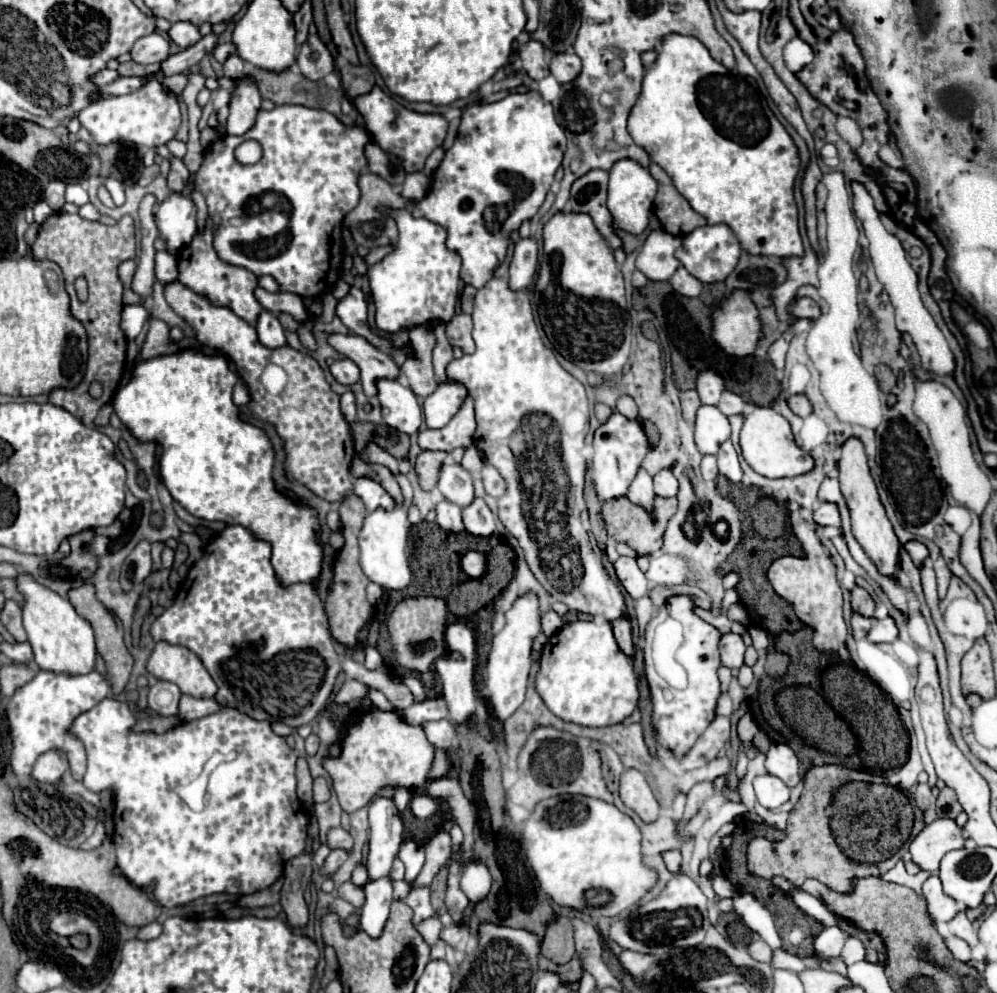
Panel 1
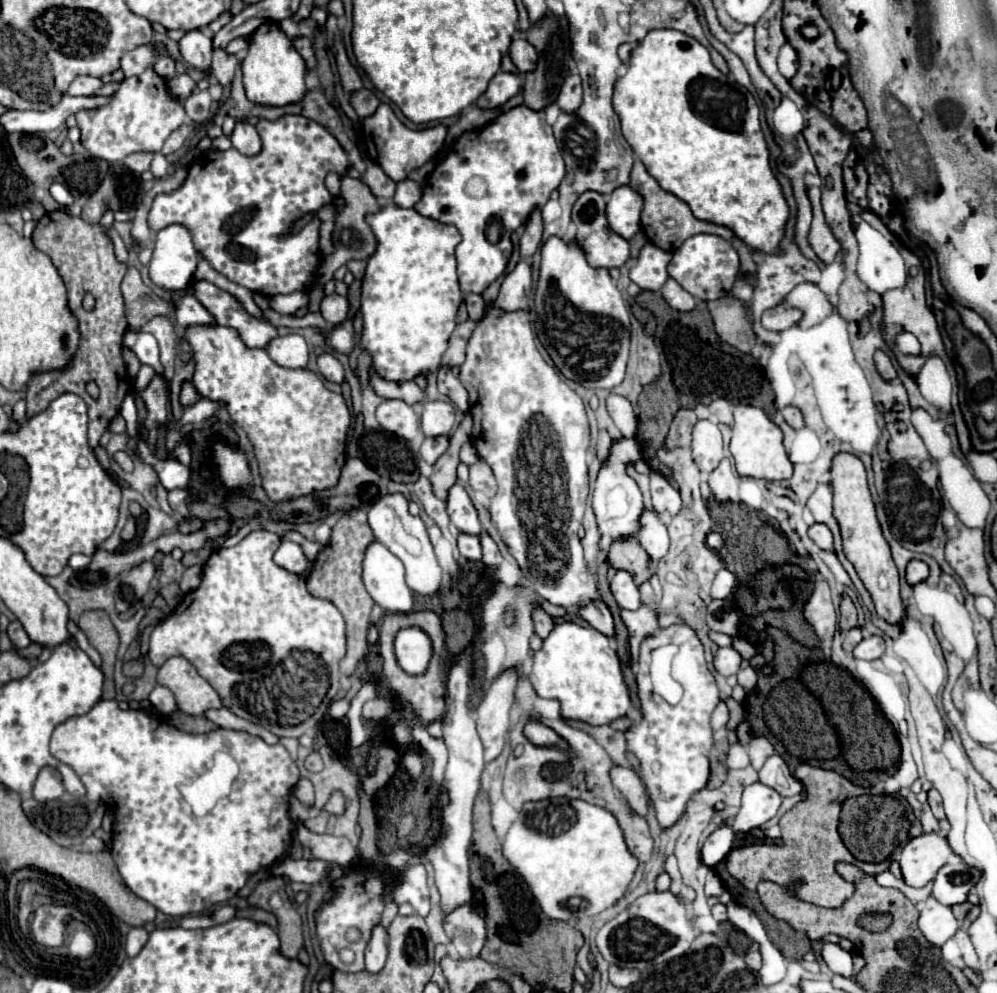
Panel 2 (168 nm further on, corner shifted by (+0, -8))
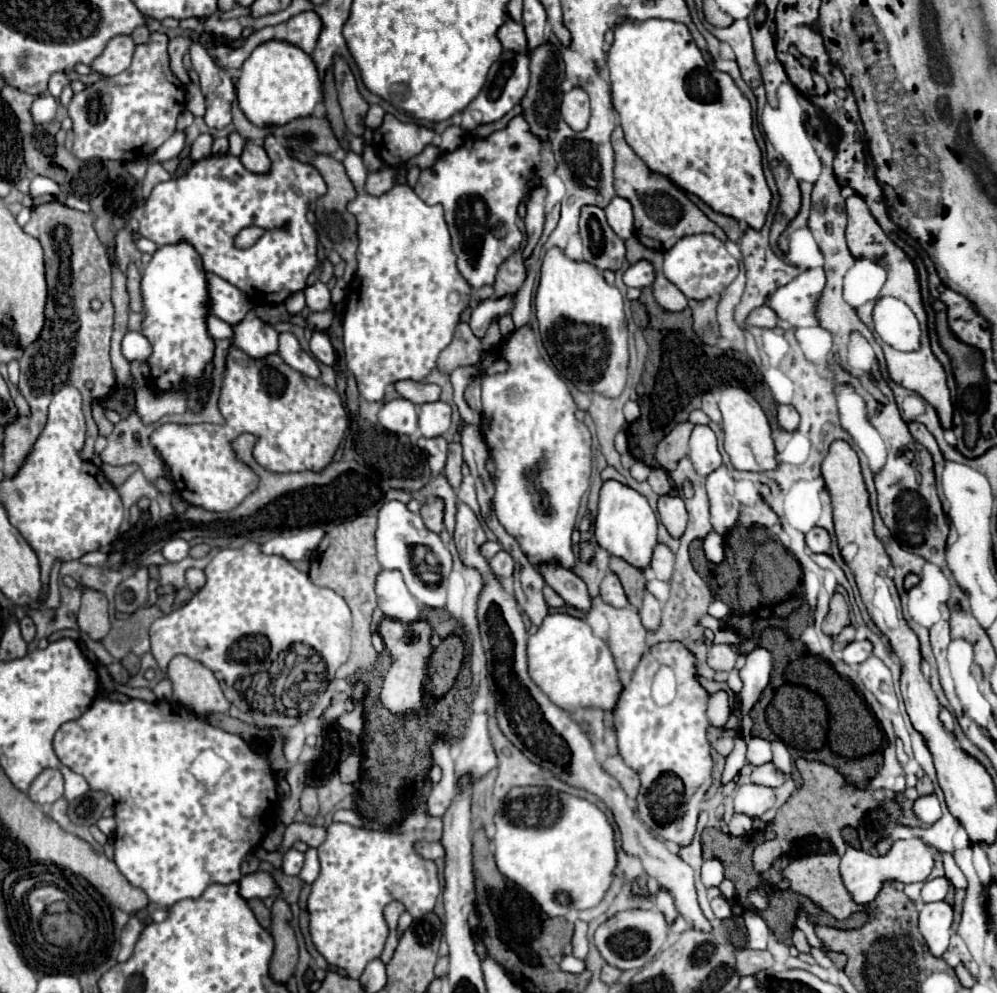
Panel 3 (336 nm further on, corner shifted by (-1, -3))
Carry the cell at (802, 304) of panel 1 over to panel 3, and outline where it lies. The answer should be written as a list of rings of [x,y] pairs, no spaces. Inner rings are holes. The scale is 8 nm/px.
[[[761,305],[759,309],[753,309],[747,315],[745,325],[753,325],[753,327],[775,327],[777,325],[777,315],[769,305]]]

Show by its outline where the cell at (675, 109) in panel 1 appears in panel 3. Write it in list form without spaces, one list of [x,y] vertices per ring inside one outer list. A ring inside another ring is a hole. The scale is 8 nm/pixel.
[[[647,19],[643,23],[621,21],[613,33],[615,39],[607,51],[611,99],[631,149],[647,161],[651,171],[671,177],[681,189],[697,195],[717,213],[761,229],[771,207],[771,191],[763,175],[761,149],[753,135],[751,103],[733,79],[727,73],[707,69],[701,51],[683,23],[663,19]]]

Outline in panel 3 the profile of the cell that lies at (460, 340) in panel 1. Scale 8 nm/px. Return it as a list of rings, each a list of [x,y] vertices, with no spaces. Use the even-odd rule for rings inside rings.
[[[459,323],[455,337],[449,347],[445,347],[437,359],[437,369],[441,373],[451,373],[463,365],[475,365],[483,355],[481,341],[471,333],[467,323]]]

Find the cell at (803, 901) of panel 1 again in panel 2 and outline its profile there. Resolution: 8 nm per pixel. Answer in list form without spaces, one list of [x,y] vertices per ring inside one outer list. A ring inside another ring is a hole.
[[[820,940],[820,942],[822,942],[822,958],[828,964],[828,968],[836,974],[850,976],[852,974],[852,954],[834,942],[828,942],[828,940]]]

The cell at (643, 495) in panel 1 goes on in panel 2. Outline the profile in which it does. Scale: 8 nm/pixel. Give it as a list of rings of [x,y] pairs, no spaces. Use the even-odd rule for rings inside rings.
[[[644,508],[638,524],[640,524],[638,542],[648,552],[652,562],[658,562],[668,552],[668,544],[670,544],[666,526],[658,520],[658,514],[654,510],[648,510],[648,508]]]

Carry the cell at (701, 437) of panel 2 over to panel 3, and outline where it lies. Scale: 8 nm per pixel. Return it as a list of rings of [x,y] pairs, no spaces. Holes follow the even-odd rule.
[[[697,425],[693,429],[691,439],[689,439],[689,459],[699,475],[709,475],[721,465],[717,437],[709,427]]]

